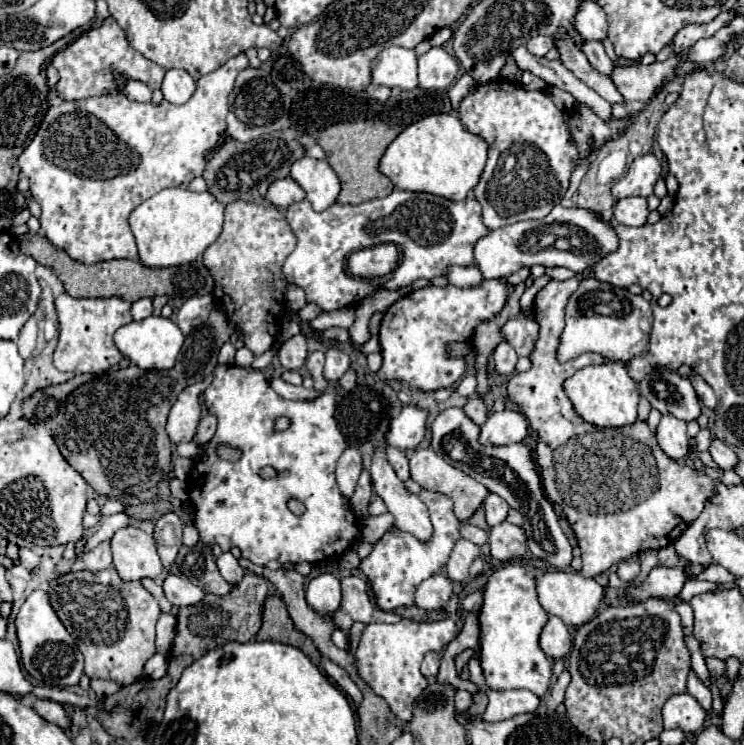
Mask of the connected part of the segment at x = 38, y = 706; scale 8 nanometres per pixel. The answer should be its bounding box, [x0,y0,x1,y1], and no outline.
[35,699,71,729]

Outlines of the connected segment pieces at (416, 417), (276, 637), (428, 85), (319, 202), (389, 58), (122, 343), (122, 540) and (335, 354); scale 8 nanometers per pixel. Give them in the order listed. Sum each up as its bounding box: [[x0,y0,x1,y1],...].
[[387,405,429,451],[257,595,321,665],[419,47,459,91],[291,157,341,211],[373,47,417,91],[115,315,185,369],[111,529,163,581],[325,347,351,383]]

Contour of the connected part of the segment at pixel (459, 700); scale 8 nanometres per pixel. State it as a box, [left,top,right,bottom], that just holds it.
[455,689,475,713]

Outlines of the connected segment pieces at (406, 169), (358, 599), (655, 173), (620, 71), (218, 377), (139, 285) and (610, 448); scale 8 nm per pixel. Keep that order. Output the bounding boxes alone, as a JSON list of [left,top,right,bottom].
[[379,113,485,201],[333,575,401,633],[611,153,661,201],[613,55,681,103],[187,365,361,565],[19,233,175,301],[507,277,715,577]]

